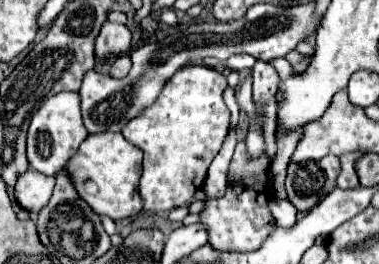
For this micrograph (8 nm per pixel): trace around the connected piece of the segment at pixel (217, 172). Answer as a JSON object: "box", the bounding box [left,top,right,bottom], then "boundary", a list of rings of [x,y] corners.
{"box":[203,129,237,199],"boundary":[[[233,129],[233,131],[229,131],[229,137],[227,137],[223,149],[221,149],[219,155],[213,159],[213,163],[211,163],[209,171],[207,171],[207,177],[205,177],[205,183],[203,183],[203,193],[205,193],[207,199],[223,197],[225,187],[227,187],[229,161],[231,161],[235,143],[237,143],[237,131]]]}

